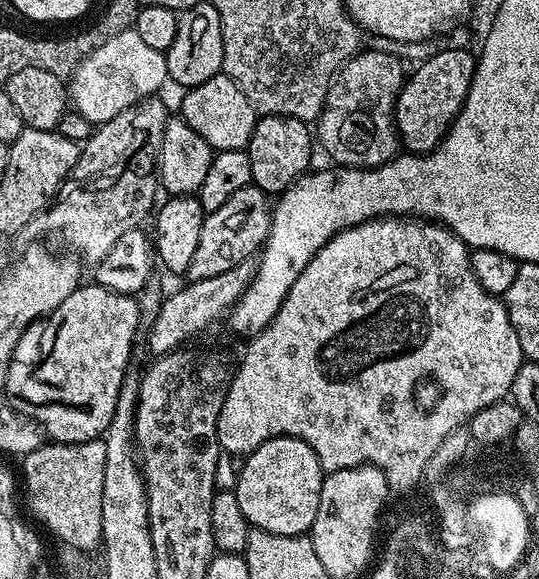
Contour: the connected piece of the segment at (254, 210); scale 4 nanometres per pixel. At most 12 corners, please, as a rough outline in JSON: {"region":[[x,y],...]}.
{"region":[[241,188],[201,224],[186,277],[200,282],[258,255],[269,195]]}

